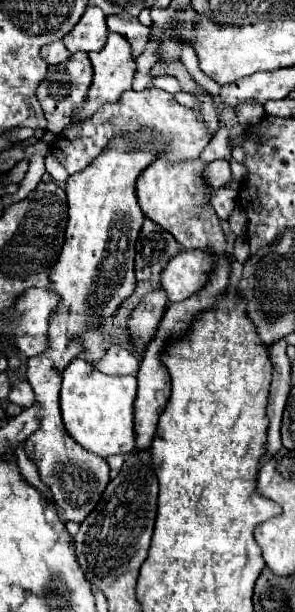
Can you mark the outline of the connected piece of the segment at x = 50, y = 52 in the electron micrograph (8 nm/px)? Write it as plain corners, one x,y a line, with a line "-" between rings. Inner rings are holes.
52,42
52,44
46,44
42,46
42,58
48,62
48,64
62,64
64,60
70,58
70,54
66,52
66,46
64,42

